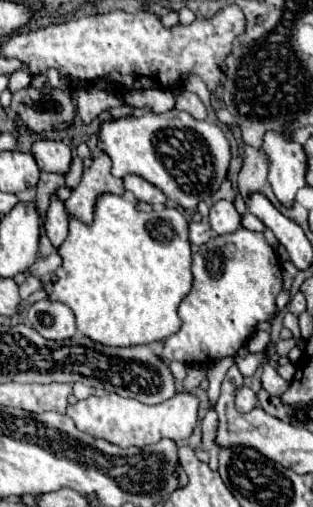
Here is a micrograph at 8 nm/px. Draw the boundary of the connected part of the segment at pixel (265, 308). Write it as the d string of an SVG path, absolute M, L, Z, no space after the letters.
M240 227L236 233L212 237L208 243L200 247L192 261L194 285L192 291L184 297L178 307L178 315L182 319L182 329L168 339L164 339L162 359L166 361L182 361L186 365L210 365L222 357L236 355L236 351L252 337L254 325L260 321L272 321L276 315L276 295L282 291L282 269L278 257L272 247L264 239L262 233L248 231Z

